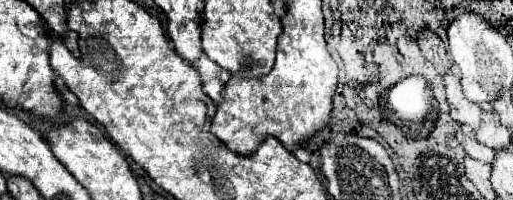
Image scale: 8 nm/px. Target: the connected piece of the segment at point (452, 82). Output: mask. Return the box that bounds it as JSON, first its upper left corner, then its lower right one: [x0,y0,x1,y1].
[444,73,481,130]

